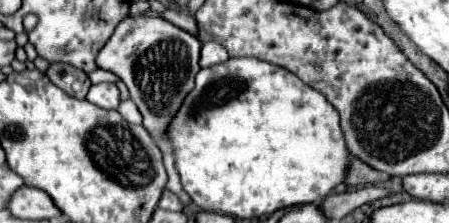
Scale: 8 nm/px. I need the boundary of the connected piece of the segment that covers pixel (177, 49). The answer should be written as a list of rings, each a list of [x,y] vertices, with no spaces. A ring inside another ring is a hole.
[[[129,16],[115,28],[113,36],[107,40],[107,44],[97,54],[97,66],[103,70],[109,70],[117,74],[125,86],[131,92],[131,100],[137,104],[139,112],[143,114],[143,126],[153,136],[155,144],[163,152],[163,162],[169,174],[167,190],[175,192],[183,204],[191,204],[191,198],[183,192],[179,174],[175,168],[173,158],[173,146],[169,140],[165,140],[169,122],[177,114],[179,106],[185,100],[185,94],[189,94],[195,86],[195,76],[201,70],[199,66],[199,50],[201,42],[167,22],[159,16]]]

